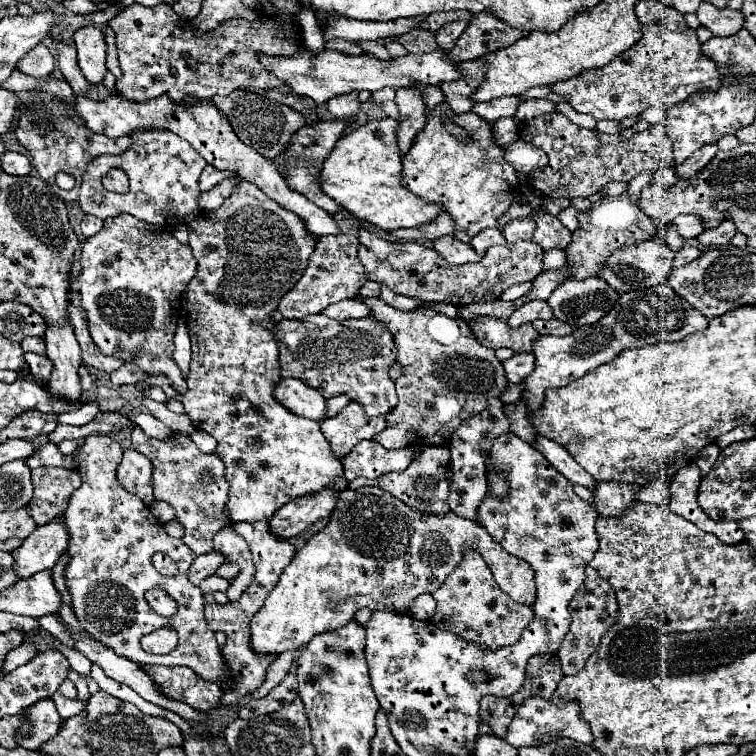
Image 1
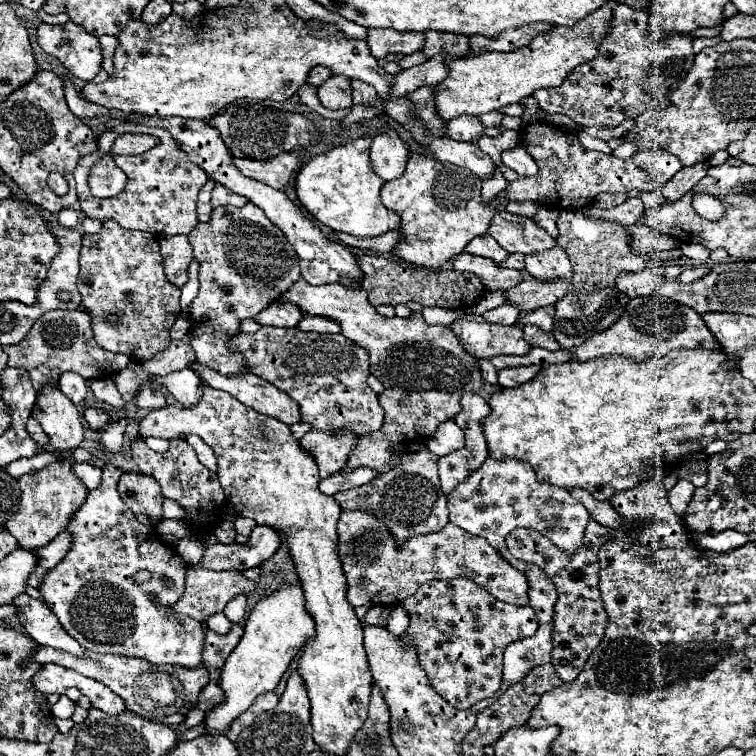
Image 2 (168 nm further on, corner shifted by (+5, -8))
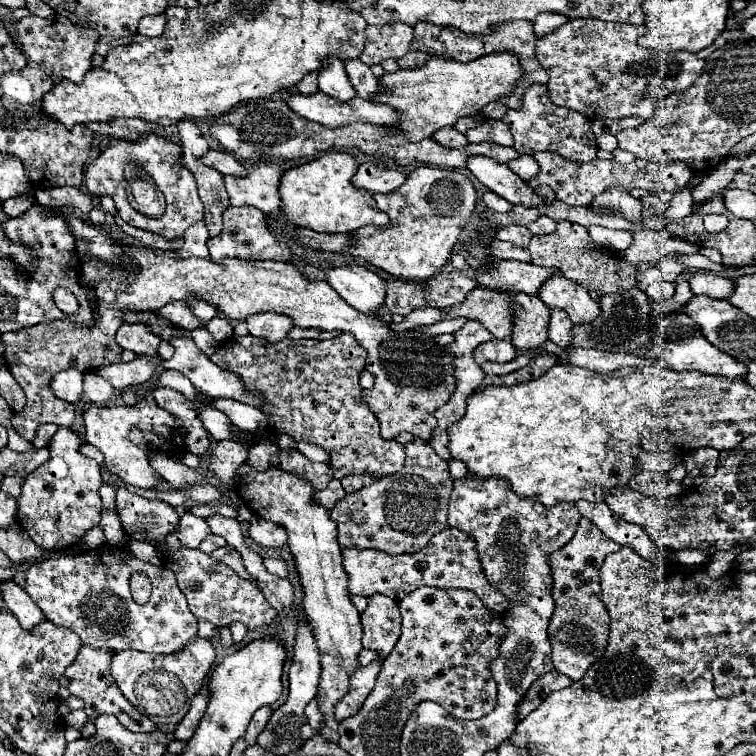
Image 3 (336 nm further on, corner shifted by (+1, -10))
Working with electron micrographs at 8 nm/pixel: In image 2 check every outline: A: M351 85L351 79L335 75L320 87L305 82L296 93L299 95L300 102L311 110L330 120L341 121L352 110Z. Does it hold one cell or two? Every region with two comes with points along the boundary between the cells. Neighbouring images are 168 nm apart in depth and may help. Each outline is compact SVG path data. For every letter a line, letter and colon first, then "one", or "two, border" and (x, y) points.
A: two, border (318, 87), (316, 89), (317, 99), (325, 107), (334, 110), (345, 107), (350, 108)

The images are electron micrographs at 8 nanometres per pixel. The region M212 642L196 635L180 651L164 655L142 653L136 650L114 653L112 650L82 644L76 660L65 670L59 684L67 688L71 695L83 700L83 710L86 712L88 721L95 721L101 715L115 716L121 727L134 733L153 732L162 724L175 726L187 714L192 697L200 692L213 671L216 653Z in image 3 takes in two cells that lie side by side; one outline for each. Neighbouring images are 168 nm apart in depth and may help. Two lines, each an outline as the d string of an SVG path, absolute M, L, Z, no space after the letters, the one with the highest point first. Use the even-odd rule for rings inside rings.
M196 635L184 648L172 654L142 653L136 650L116 652L112 656L111 674L125 698L142 715L148 716L157 726L175 726L187 714L192 697L200 692L213 671L216 653L212 642Z
M82 644L76 660L65 670L59 684L67 688L71 695L83 700L83 710L86 712L88 721L95 721L101 715L111 715L115 716L121 727L126 728L129 732L147 733L156 731L157 725L149 720L148 716L142 715L142 712L125 698L118 688L118 684L116 684L116 679L112 677L111 661L114 654L112 650Z

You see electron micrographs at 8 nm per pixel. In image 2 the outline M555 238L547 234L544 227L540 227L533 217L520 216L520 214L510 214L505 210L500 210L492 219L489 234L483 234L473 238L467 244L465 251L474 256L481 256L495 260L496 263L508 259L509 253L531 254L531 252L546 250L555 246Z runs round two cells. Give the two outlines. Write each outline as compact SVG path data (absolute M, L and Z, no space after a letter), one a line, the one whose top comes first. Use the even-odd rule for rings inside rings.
M500 210L492 219L489 234L508 253L531 254L555 246L555 238L547 234L533 217Z
M483 234L483 236L473 238L473 240L467 244L465 251L474 256L490 258L491 260L495 260L496 263L508 259L509 255L490 234Z

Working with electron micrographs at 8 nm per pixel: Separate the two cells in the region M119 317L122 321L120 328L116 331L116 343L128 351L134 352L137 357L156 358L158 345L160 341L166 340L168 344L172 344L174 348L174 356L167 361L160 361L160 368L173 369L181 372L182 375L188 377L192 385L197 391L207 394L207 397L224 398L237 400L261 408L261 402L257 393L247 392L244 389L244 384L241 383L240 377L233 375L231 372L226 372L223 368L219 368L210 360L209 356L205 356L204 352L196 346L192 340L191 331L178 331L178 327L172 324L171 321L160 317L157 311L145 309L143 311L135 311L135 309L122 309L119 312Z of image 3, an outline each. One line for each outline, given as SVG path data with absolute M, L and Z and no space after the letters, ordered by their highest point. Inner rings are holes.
M122 309L119 312L119 317L123 323L144 324L153 335L159 336L162 341L166 340L168 344L172 344L174 356L170 360L160 361L160 368L173 369L181 372L182 375L189 378L197 391L207 394L207 397L211 397L212 399L224 398L237 400L237 402L244 402L258 409L261 408L259 395L257 393L247 392L244 389L244 384L241 383L240 377L233 375L231 372L224 371L223 368L219 368L217 364L214 364L209 356L205 356L204 352L201 352L200 348L192 340L191 331L184 330L179 332L175 324L172 324L169 320L165 320L164 317L158 316L157 311L152 309L145 309L143 311Z
M121 323L116 331L116 343L137 357L156 358L161 338L153 335L144 324Z

